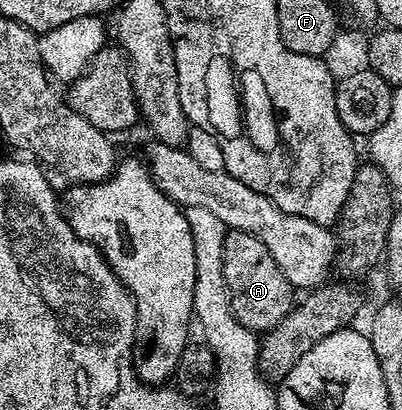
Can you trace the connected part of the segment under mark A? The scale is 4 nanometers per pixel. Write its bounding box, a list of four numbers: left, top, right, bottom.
[222,230,294,333]

